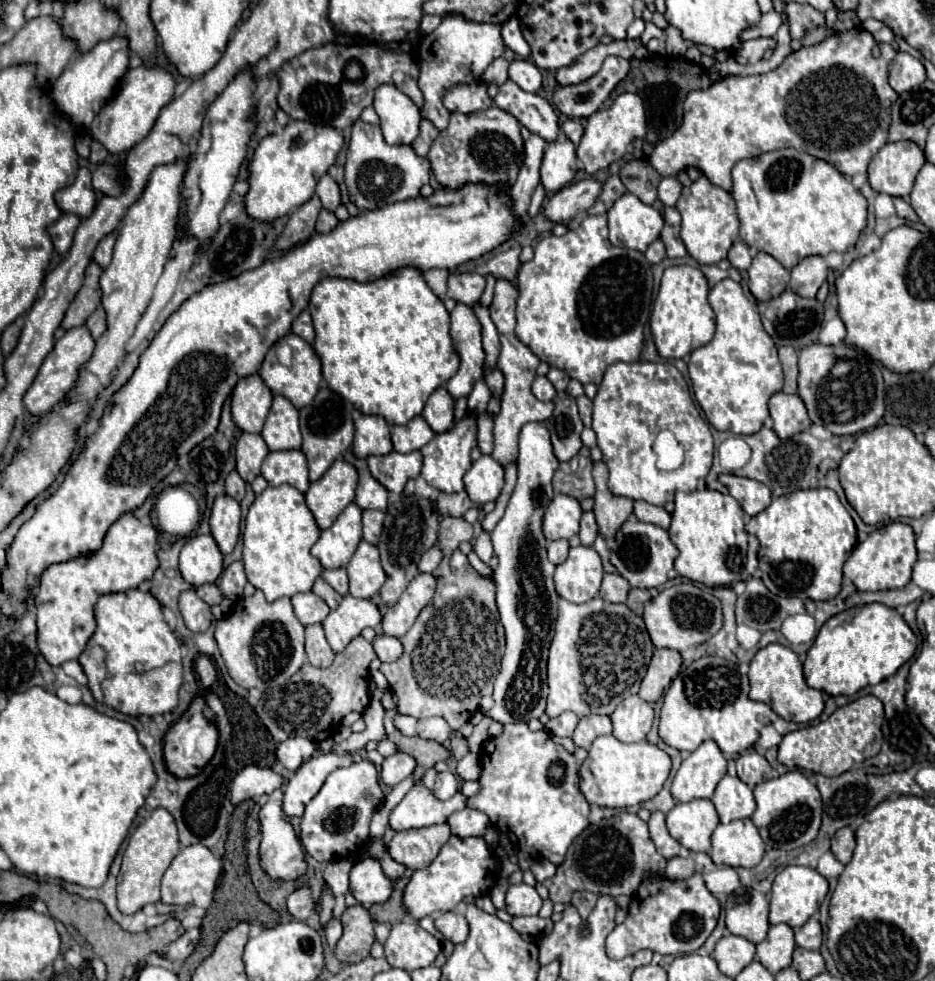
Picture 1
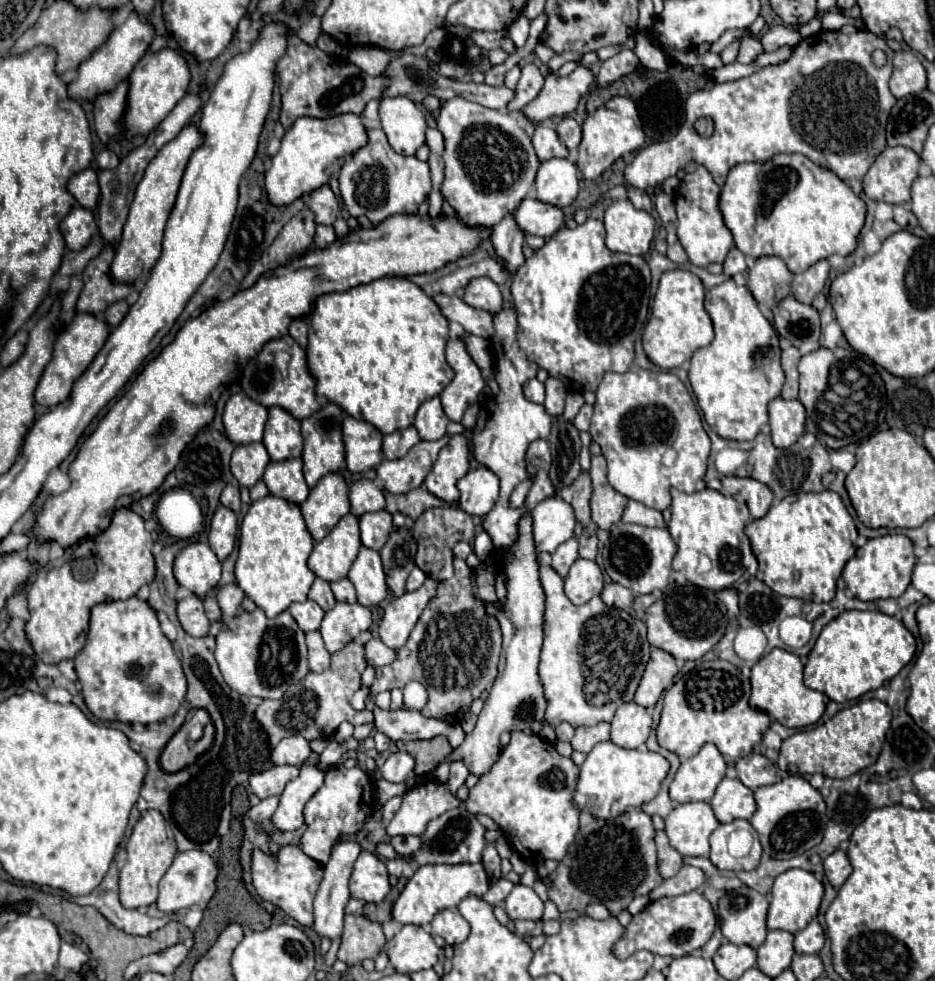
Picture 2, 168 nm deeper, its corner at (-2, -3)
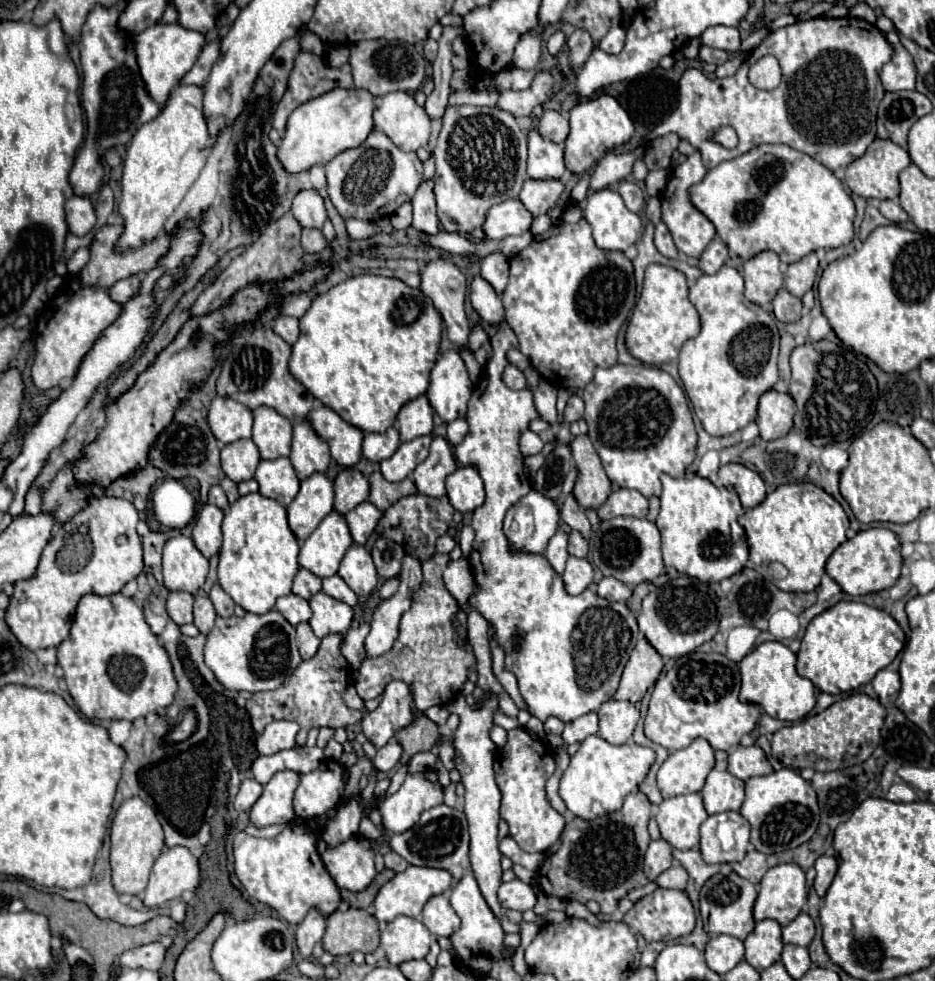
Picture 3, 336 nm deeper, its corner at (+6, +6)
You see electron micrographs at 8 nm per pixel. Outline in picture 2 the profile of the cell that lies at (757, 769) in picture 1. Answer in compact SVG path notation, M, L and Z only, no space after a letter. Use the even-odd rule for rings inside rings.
M750 753L736 761L738 779L748 789L758 789L762 785L772 785L776 781L776 767L768 761L768 757L760 753Z

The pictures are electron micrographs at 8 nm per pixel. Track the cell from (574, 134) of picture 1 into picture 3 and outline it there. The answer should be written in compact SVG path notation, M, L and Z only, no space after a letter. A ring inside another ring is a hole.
M544 110L540 122L538 122L538 132L556 142L556 144L564 144L564 140L568 138L570 134L570 124L568 124L568 118L556 110Z

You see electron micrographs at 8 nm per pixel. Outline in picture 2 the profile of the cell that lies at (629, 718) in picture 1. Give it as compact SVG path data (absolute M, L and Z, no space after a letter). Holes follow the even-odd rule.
M630 701L616 709L616 715L610 725L610 741L614 745L624 749L640 749L650 735L652 717L644 707L638 707L634 701Z

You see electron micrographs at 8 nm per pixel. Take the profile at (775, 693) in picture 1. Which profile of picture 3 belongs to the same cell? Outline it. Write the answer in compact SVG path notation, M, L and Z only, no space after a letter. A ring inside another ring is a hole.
M764 642L756 646L740 662L740 674L742 674L740 700L758 704L772 718L796 722L804 718L816 704L814 684L796 672L796 654L780 642Z

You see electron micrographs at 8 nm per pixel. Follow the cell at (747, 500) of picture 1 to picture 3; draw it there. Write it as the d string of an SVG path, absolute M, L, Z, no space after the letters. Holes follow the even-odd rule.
M742 464L720 466L718 478L726 488L736 490L744 508L754 508L758 502L762 502L762 498L766 498L766 484L760 474Z

